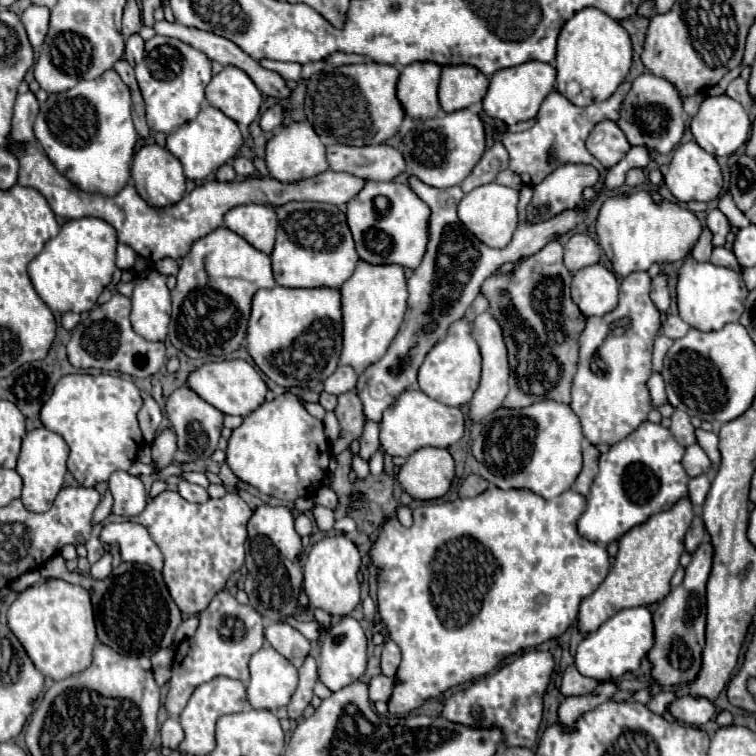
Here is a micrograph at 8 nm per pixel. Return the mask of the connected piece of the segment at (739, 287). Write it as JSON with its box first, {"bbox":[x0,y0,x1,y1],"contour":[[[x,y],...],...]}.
{"bbox":[677,260,749,332],"contour":[[[687,260],[677,278],[677,306],[679,306],[679,316],[693,328],[711,332],[711,330],[721,330],[729,322],[737,322],[739,316],[743,314],[745,308],[745,298],[749,290],[743,284],[743,278],[735,270],[727,270],[723,266],[715,266],[711,262],[695,262]]]}

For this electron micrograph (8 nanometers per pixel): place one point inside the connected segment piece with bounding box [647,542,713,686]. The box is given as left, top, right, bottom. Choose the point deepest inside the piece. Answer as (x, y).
(679, 620)

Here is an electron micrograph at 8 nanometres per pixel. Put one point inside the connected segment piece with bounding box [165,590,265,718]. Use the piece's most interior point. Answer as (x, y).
(228, 634)

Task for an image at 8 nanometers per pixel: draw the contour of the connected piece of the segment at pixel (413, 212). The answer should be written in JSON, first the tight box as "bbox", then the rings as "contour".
{"bbox":[347,182,429,268],"contour":[[[365,182],[363,190],[347,202],[347,224],[353,232],[357,254],[369,264],[417,268],[427,246],[427,222],[429,206],[407,184]]]}

